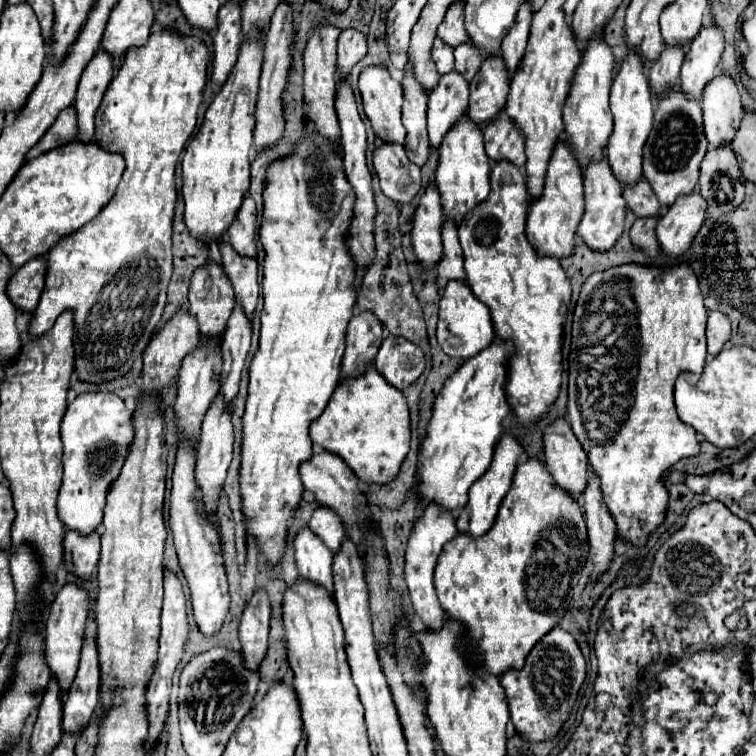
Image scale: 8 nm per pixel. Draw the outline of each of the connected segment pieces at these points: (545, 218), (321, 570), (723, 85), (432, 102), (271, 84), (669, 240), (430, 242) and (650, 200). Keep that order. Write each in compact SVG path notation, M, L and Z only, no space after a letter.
M557 141L553 155L549 159L549 169L545 175L543 193L537 199L529 199L527 213L527 239L539 249L539 255L565 257L573 253L573 237L583 215L583 173L573 157L573 149L565 141Z
M309 527L297 531L295 559L299 577L317 579L317 583L333 591L333 571L331 571L333 553L329 553L329 547L325 547L323 539L319 539Z
M717 73L703 89L703 123L709 147L731 141L737 133L743 105L735 79L729 73Z
M451 71L439 79L439 85L429 91L429 141L433 147L441 145L441 139L453 127L453 123L465 113L469 101L469 81Z
M279 1L277 9L273 11L267 37L265 37L265 61L263 61L263 71L261 71L261 85L259 85L259 101L257 101L257 111L255 111L255 145L257 151L269 145L275 145L283 133L283 105L281 105L281 93L287 83L287 75L291 69L291 43L293 43L293 11L289 5Z
M699 193L677 197L657 225L657 239L667 255L683 255L705 221L707 203Z
M431 175L431 183L421 197L421 203L415 211L415 223L411 231L413 247L417 259L429 267L441 259L441 225L443 225L443 207L441 207L441 193L437 191L435 175Z
M643 177L639 179L639 183L635 185L623 185L623 199L627 203L627 207L637 213L637 217L645 217L645 215L657 215L659 213L659 201L649 185L649 181L645 181Z

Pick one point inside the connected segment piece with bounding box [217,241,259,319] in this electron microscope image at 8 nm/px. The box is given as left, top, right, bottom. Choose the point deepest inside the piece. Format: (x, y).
(242, 271)

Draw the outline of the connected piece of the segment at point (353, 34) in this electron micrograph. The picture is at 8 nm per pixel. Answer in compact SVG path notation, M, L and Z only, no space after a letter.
M347 27L341 31L337 39L337 71L341 77L347 77L351 67L363 59L367 53L367 41L365 35L353 27Z

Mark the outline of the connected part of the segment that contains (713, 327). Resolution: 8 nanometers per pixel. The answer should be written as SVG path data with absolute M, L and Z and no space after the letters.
M709 311L707 317L707 351L709 355L717 355L731 335L731 323L729 317L725 317L721 311Z

